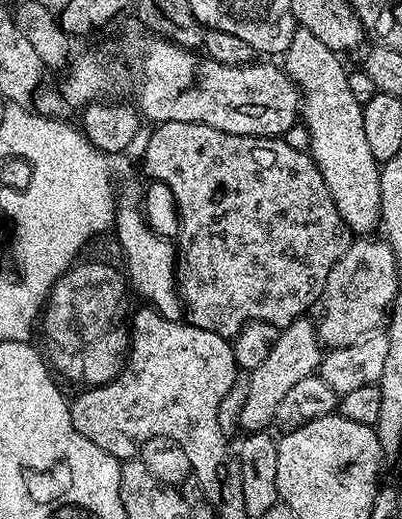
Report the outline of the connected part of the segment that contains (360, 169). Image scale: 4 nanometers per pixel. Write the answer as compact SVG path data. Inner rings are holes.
M297 26L294 37L290 37L288 50L283 52L282 66L291 77L293 83L300 88L302 100L302 127L308 130L309 143L306 144L313 161L322 173L322 181L326 181L326 189L330 189L330 197L334 197L334 205L349 231L356 237L368 237L372 230L380 227L380 169L374 153L370 153L370 144L366 141L366 129L362 125L363 106L354 101L350 93L349 72L340 64L341 56L330 50L310 29Z

